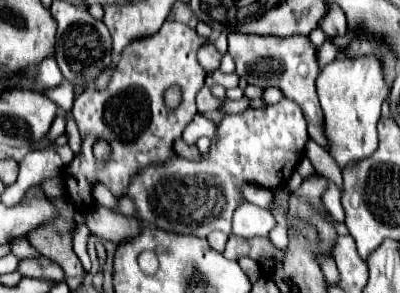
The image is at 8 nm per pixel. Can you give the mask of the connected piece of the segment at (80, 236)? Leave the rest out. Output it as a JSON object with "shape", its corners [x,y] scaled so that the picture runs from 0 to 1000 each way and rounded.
{"shape":[[[205,765],[188,785],[183,802],[183,853],[200,884],[213,925],[228,922],[228,891],[218,863],[218,823],[225,805],[225,788],[215,765]]]}

